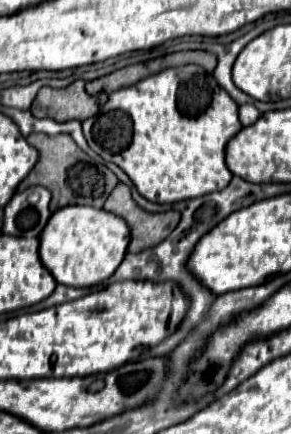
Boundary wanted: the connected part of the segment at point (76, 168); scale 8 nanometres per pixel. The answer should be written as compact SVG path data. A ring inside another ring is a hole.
M32 132L26 138L26 142L38 150L38 162L32 168L32 172L20 182L18 190L30 188L34 184L48 188L50 194L52 194L52 200L50 200L52 212L62 208L62 206L68 206L68 204L84 204L84 206L102 208L110 190L118 184L118 178L110 170L100 170L92 162L92 158L86 152L82 152L68 134L48 136L48 134Z

